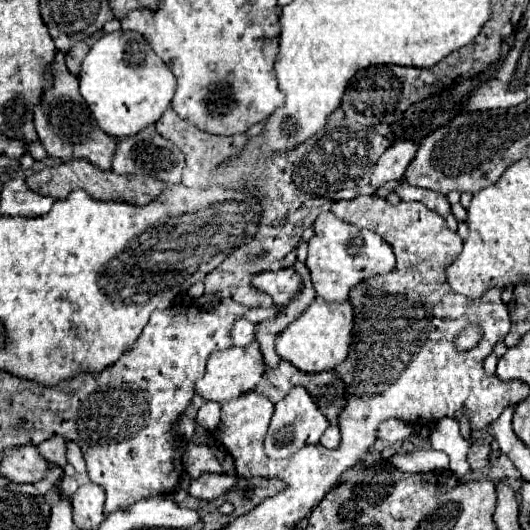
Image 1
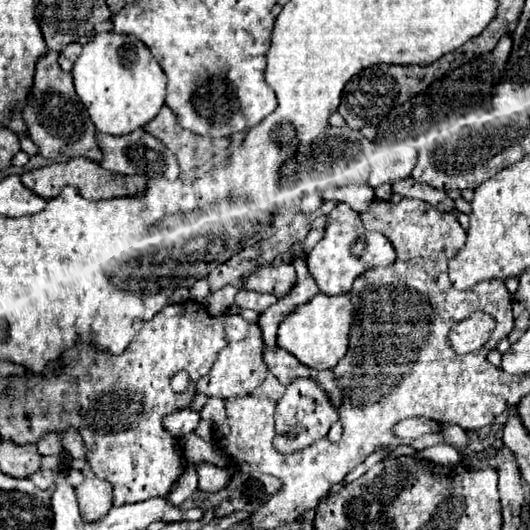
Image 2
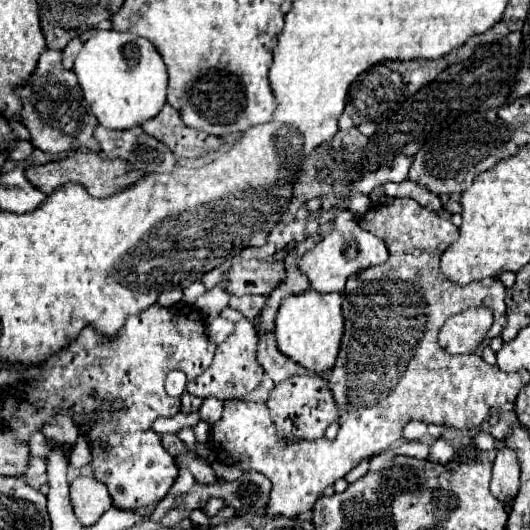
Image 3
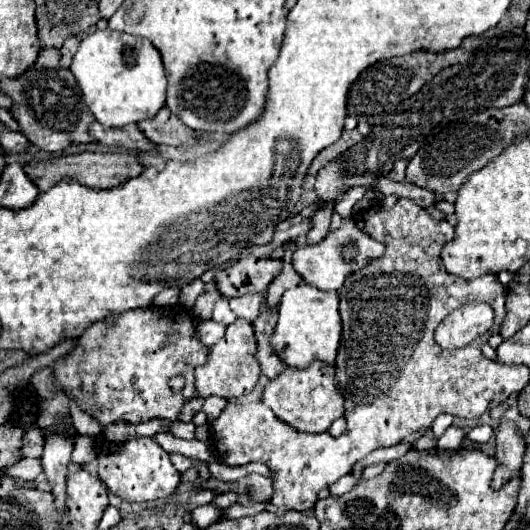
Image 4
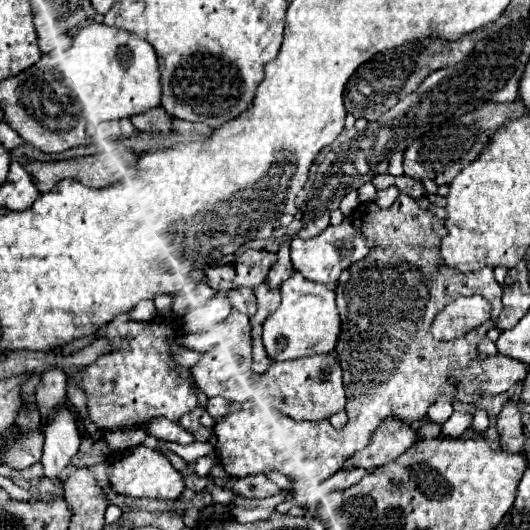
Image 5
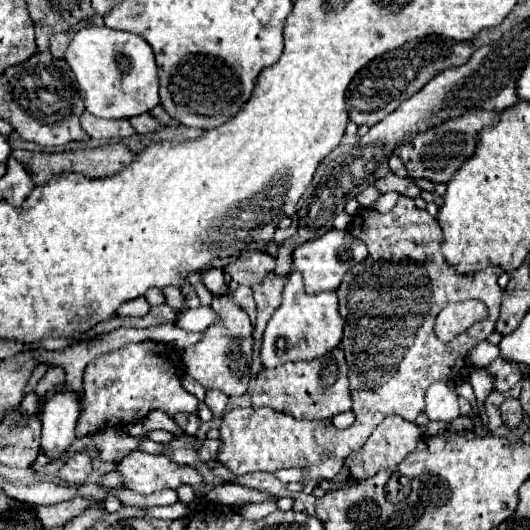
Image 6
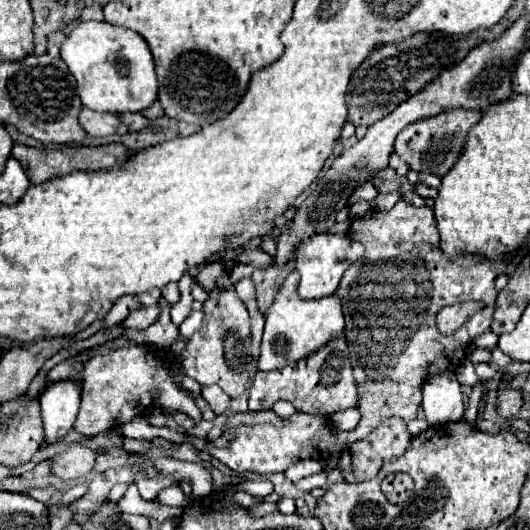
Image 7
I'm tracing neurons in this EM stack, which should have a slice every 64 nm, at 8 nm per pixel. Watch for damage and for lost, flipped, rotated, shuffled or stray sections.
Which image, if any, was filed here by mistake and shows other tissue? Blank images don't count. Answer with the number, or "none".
none

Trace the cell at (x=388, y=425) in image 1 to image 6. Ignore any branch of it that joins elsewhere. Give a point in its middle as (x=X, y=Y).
(x=442, y=401)

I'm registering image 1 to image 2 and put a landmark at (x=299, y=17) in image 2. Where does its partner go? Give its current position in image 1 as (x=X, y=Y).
(x=303, y=15)

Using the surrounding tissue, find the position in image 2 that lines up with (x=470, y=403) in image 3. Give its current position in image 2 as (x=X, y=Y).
(x=474, y=401)

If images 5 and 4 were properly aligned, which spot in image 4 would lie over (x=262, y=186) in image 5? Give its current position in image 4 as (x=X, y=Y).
(x=264, y=190)

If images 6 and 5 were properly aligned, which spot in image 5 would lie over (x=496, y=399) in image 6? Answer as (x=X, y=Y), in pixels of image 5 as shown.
(x=494, y=395)

